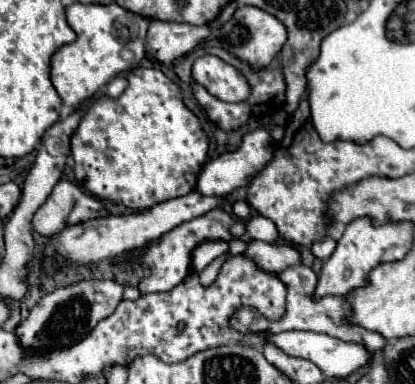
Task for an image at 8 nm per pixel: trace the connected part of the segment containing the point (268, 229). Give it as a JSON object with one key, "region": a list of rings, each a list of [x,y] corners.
{"region":[[[251,216],[249,220],[245,220],[245,234],[241,236],[243,242],[251,242],[251,240],[263,240],[263,242],[277,242],[279,234],[275,224],[265,218],[265,216]]]}

